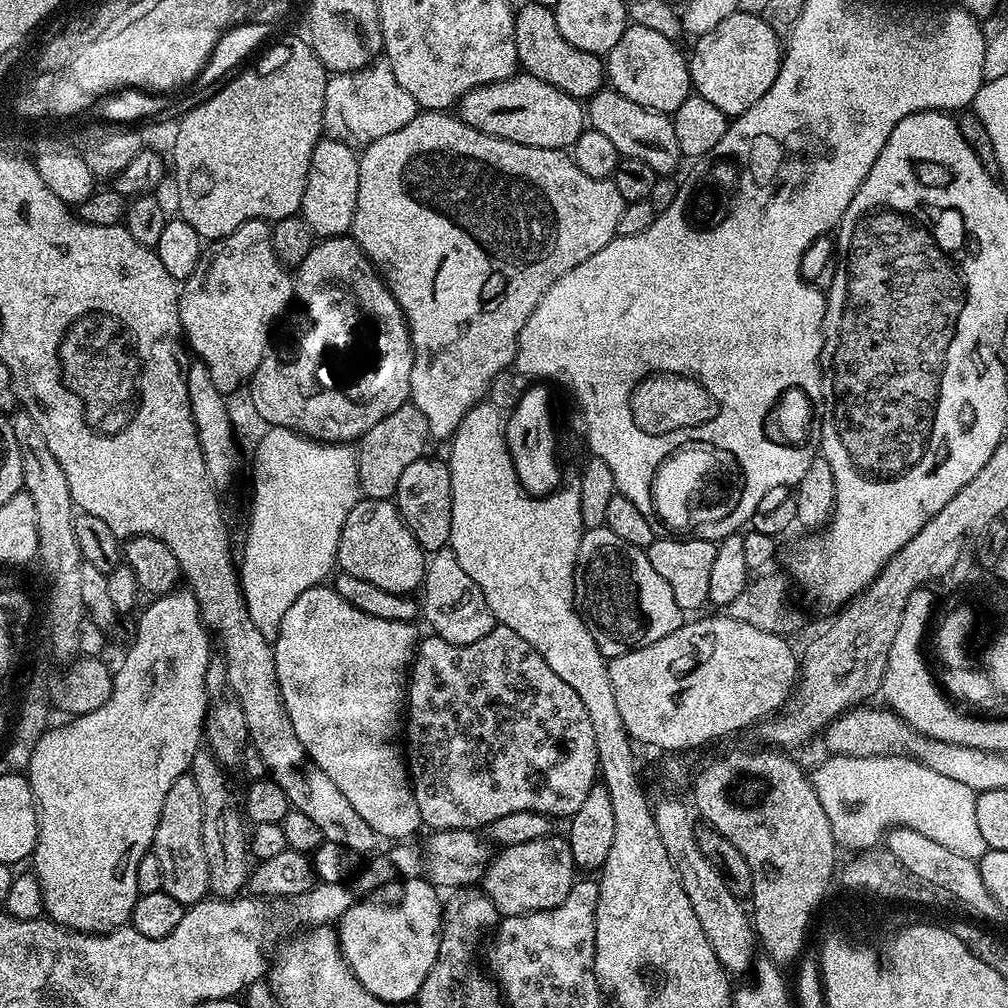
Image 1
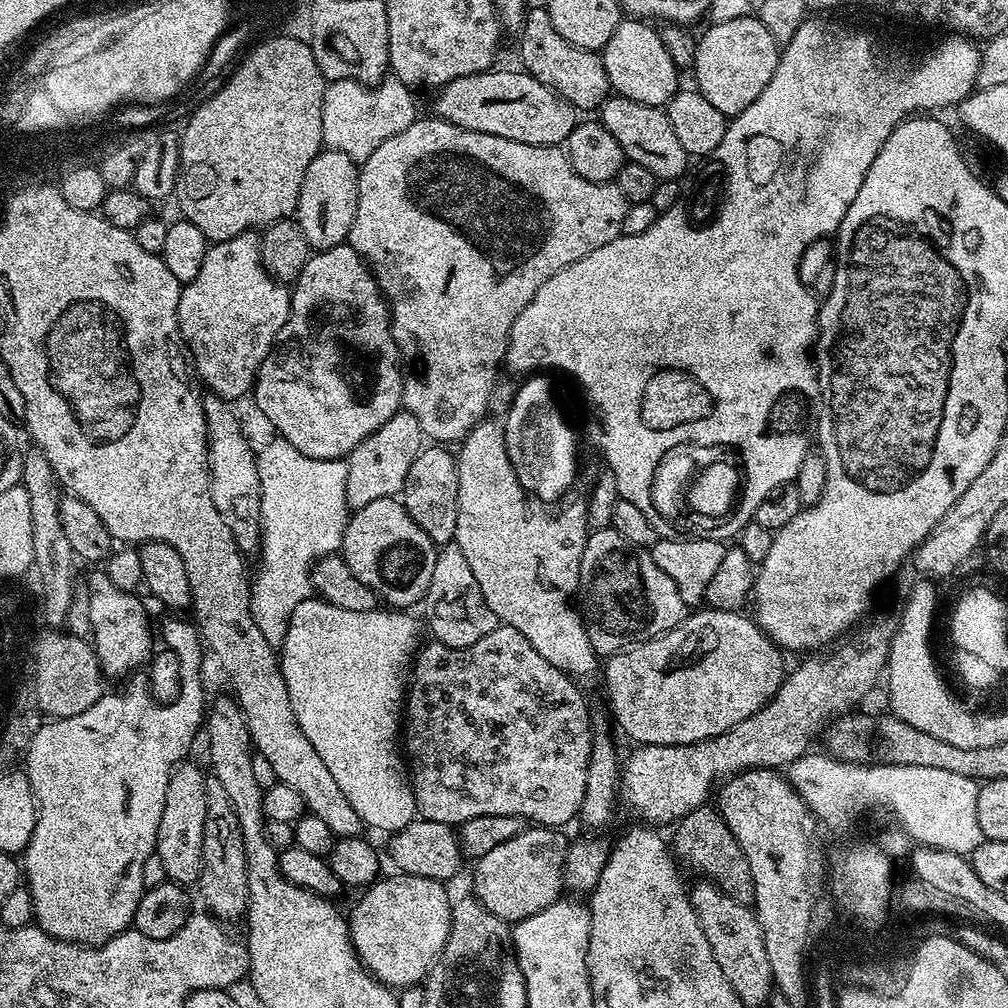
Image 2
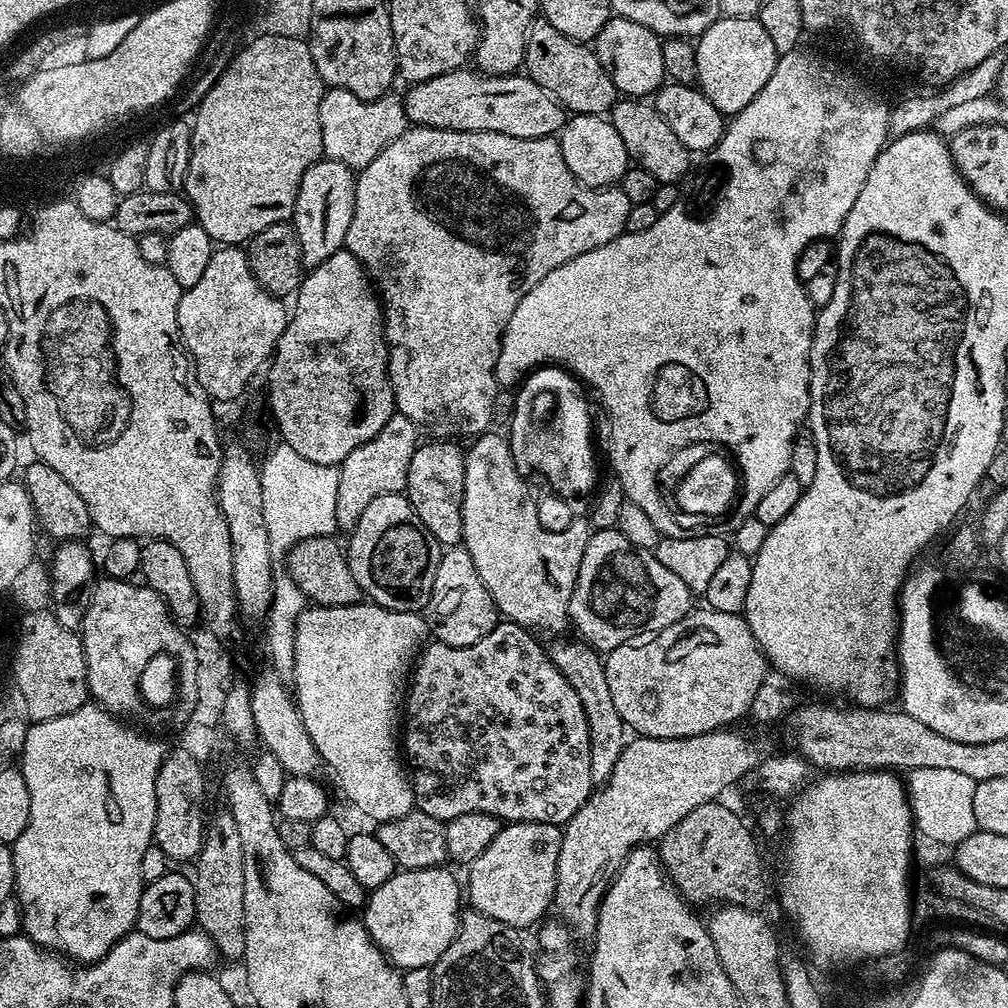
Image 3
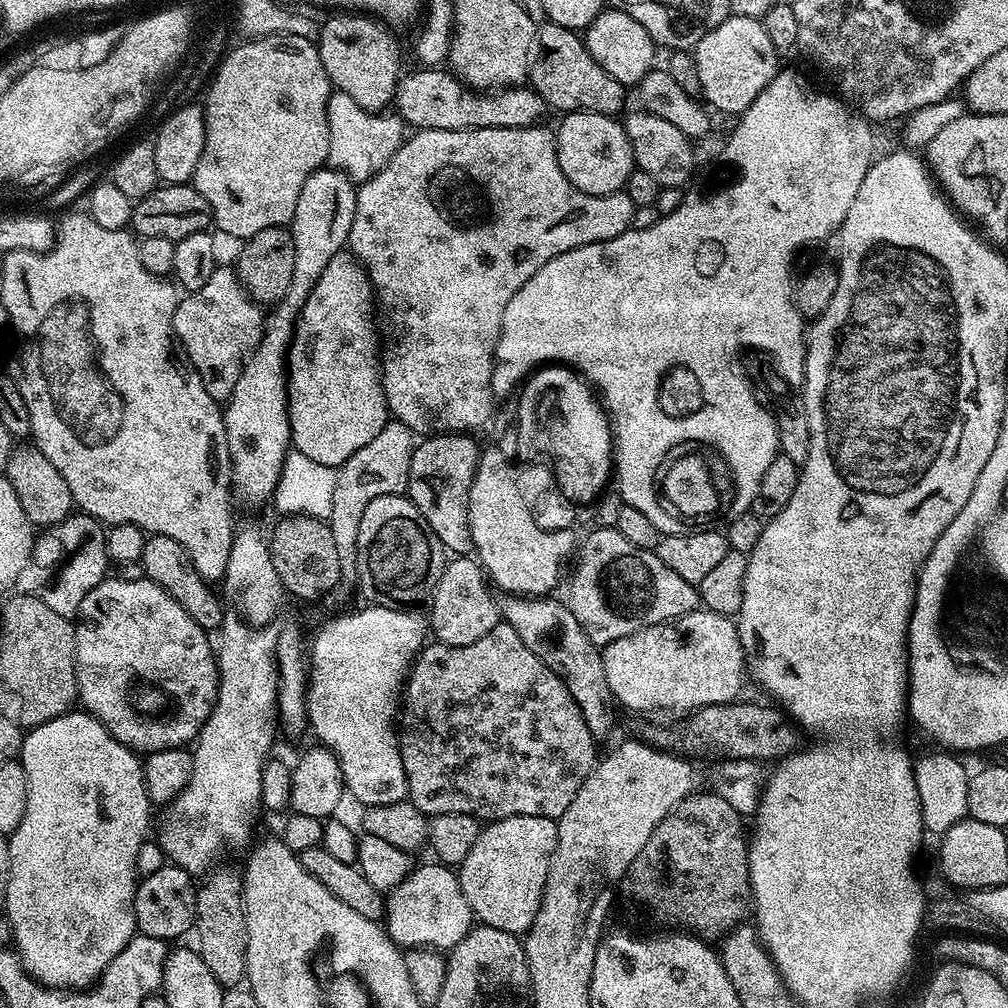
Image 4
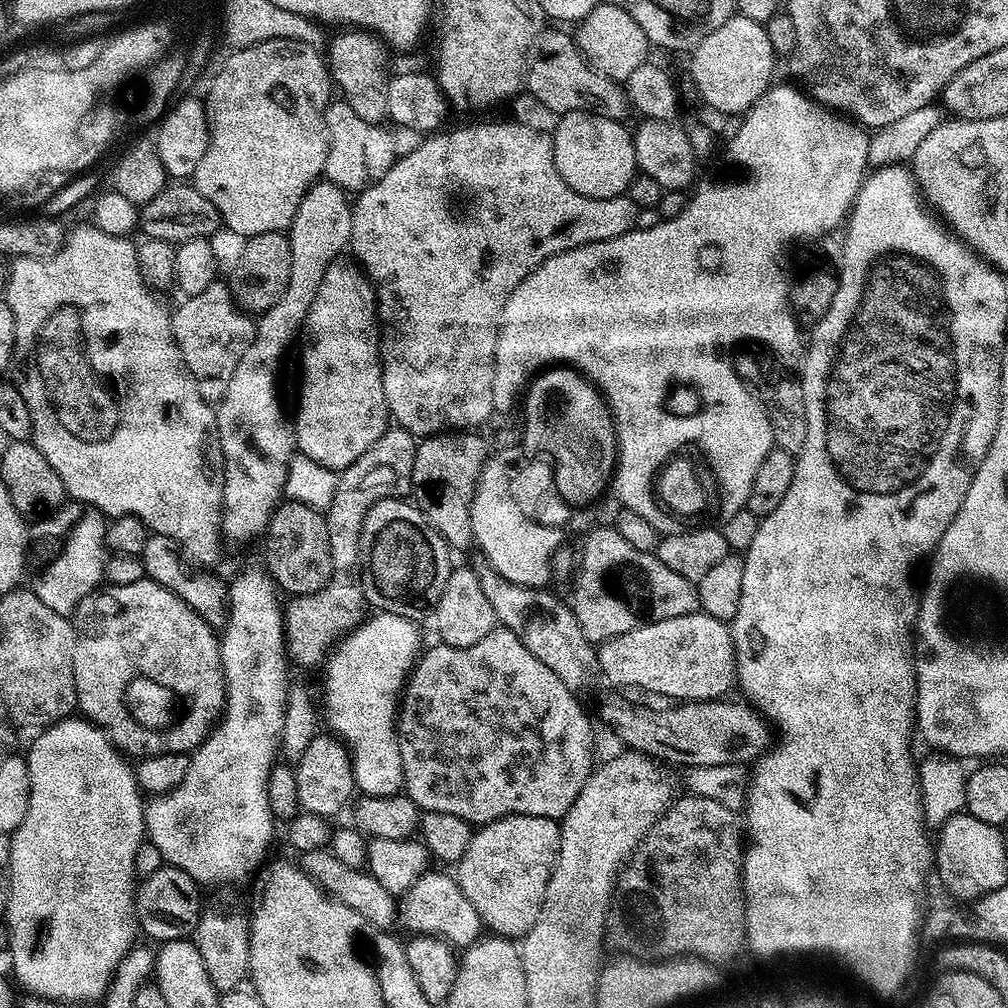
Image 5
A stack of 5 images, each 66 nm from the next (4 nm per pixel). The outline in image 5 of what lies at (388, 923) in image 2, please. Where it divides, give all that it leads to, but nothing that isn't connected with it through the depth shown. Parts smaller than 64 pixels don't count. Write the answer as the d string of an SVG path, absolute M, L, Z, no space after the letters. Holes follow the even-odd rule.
M429 870L414 882L414 886L403 897L398 908L398 916L409 928L409 933L425 934L427 936L439 936L447 940L457 949L463 950L469 944L475 944L482 936L482 925L478 910L470 906L470 898L462 894L462 890L456 885L455 879L450 878L444 872Z

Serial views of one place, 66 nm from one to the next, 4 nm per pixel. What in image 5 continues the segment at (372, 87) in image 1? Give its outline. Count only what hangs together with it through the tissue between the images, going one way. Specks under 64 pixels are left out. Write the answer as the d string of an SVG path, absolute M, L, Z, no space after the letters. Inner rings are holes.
M336 98L329 103L324 115L328 131L328 153L322 173L323 179L343 188L345 193L359 194L364 189L378 182L390 170L398 159L396 140L379 124L364 122L343 98Z

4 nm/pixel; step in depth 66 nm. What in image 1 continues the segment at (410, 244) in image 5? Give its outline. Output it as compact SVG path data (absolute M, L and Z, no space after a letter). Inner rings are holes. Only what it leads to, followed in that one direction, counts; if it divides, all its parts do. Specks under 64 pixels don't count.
M444 110L421 111L413 120L406 122L402 130L394 130L394 134L386 134L386 138L378 138L367 145L359 157L358 202L350 235L380 273L408 320L408 333L412 335L410 403L425 415L429 437L436 439L437 436L438 439L447 441L458 430L468 411L485 399L493 378L502 369L513 367L522 326L526 326L530 314L534 314L538 302L542 302L542 294L546 294L546 290L550 290L550 286L554 286L554 282L558 282L566 270L574 270L574 266L586 262L590 254L598 254L602 246L616 239L618 218L622 218L626 202L622 194L618 194L618 186L614 186L612 179L599 180L590 178L590 174L582 174L567 151L522 146L518 142L491 136L474 130L465 120Z

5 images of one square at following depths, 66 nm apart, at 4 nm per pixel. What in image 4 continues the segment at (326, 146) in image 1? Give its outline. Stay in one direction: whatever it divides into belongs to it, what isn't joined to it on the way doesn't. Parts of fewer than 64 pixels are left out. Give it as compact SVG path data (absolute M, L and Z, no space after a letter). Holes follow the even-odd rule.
M327 166L310 174L310 178L306 178L306 186L302 186L302 194L298 194L298 206L294 206L290 225L294 244L294 274L289 289L286 290L285 296L279 300L279 303L267 313L262 338L251 356L245 359L242 374L223 405L226 442L232 459L232 484L240 487L244 491L245 498L252 504L273 499L278 478L282 474L284 460L290 451L292 431L288 422L288 389L286 387L288 346L292 343L292 335L296 333L296 322L300 319L300 311L304 309L310 290L318 282L318 278L322 278L322 270L326 270L326 262L330 262L334 254L345 251L350 226L354 222L357 191L357 185L353 181L337 172L336 169Z

